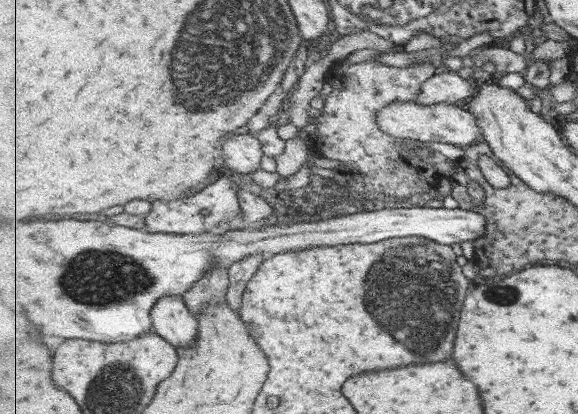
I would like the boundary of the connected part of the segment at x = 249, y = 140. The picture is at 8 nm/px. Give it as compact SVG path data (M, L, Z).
M238 134L224 141L223 165L241 174L253 174L261 168L264 150L257 134Z

